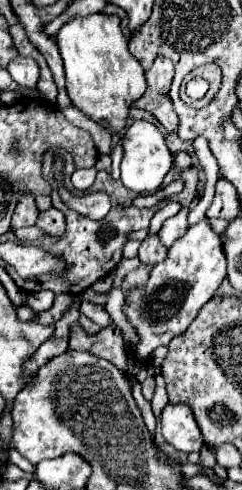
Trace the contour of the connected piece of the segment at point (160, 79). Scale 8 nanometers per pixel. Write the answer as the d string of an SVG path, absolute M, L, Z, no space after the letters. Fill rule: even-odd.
M157 57L153 67L147 71L147 91L133 103L133 107L149 111L167 129L167 133L177 135L177 113L169 97L173 73L173 61L169 61L169 57Z

